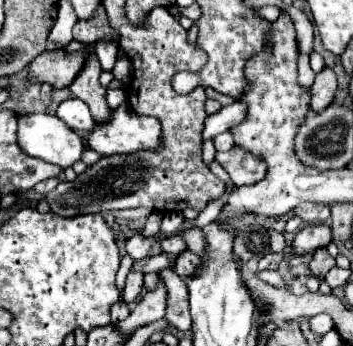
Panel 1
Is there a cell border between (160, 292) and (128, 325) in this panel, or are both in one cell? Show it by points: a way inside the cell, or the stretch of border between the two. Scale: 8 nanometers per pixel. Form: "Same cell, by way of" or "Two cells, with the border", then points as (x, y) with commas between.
Same cell, by way of (138, 313)

